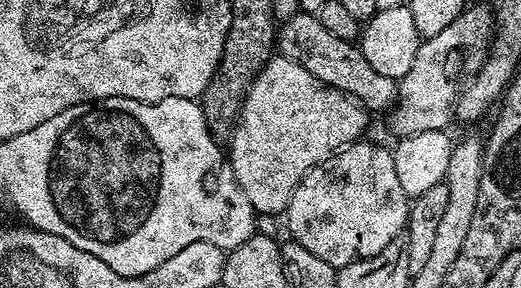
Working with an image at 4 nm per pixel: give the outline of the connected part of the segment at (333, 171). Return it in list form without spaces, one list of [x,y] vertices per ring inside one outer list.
[[[362,139],[341,149],[331,159],[319,163],[314,169],[307,171],[307,175],[303,175],[299,187],[295,187],[289,200],[288,236],[307,247],[311,255],[319,255],[319,259],[331,263],[333,269],[339,270],[359,259],[379,255],[379,251],[383,251],[383,247],[387,247],[391,239],[402,236],[409,223],[410,200],[395,175],[392,152],[381,145],[372,145],[369,139]]]

